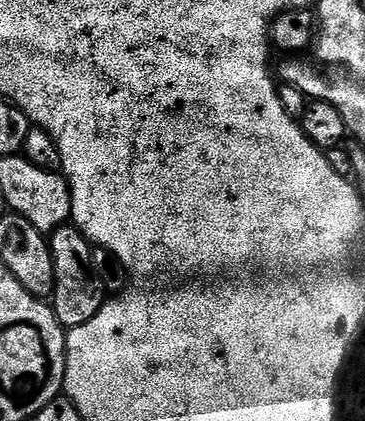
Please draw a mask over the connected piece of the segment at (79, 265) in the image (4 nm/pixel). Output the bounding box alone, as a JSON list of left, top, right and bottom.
[49,223,104,330]

